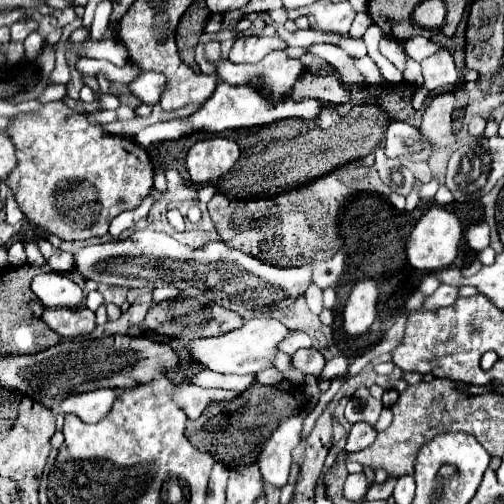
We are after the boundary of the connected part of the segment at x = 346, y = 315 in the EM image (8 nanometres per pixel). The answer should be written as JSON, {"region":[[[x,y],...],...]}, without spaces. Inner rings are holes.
{"region":[[[372,279],[354,285],[340,313],[340,327],[348,337],[360,337],[378,319],[378,287]]]}

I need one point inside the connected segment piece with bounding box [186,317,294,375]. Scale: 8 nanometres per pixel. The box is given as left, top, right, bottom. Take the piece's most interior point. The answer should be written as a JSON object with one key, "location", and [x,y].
{"location":[251,348]}

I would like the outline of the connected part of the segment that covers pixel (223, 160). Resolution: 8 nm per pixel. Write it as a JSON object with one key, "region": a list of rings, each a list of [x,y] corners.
{"region":[[[214,136],[198,141],[186,155],[186,169],[194,185],[218,185],[218,181],[234,167],[240,147],[232,137]]]}

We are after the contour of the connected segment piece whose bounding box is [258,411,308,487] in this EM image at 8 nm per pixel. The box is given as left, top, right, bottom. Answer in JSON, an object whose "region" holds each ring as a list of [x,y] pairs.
{"region":[[[300,411],[282,419],[278,429],[264,443],[262,453],[258,457],[258,467],[266,483],[272,483],[274,487],[286,485],[292,465],[292,449],[300,443],[300,433],[306,415],[306,411]]]}

